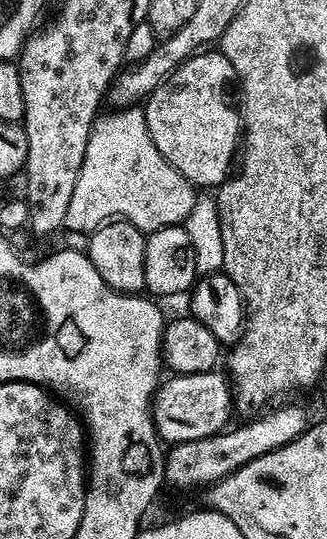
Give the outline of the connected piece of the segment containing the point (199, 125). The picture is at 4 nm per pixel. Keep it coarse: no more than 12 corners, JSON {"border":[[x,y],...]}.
{"border":[[200,52],[146,99],[157,152],[222,188],[241,150],[237,75]]}

